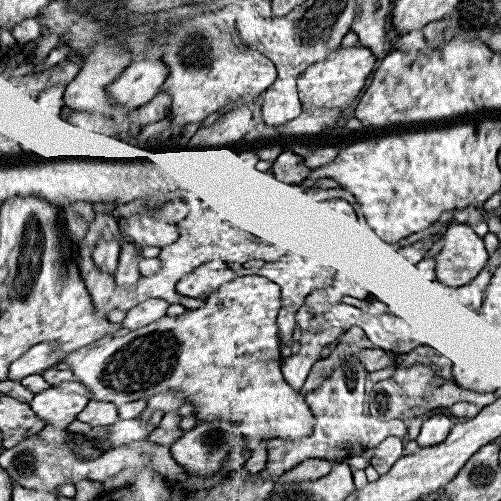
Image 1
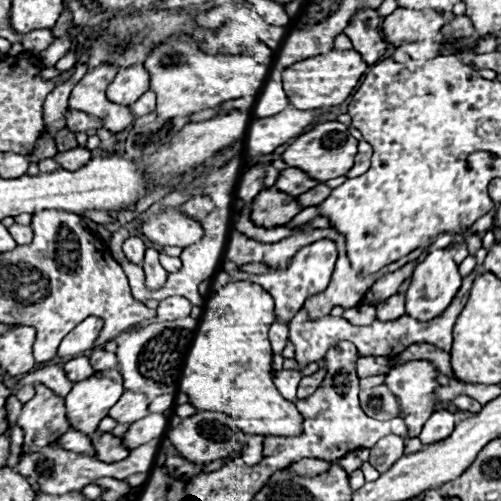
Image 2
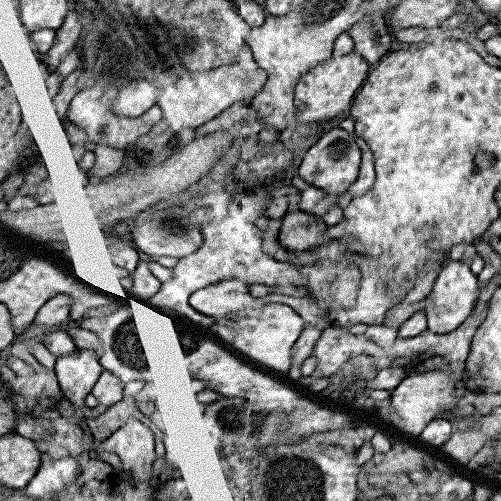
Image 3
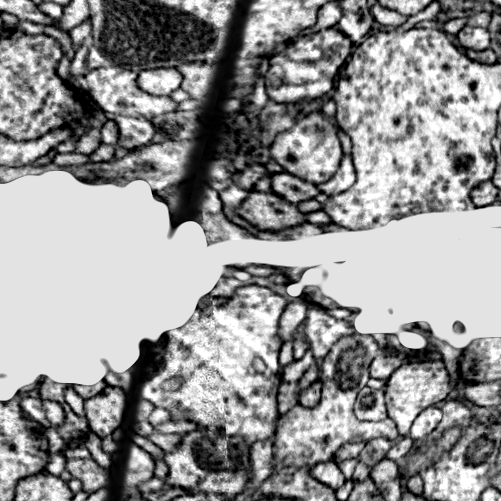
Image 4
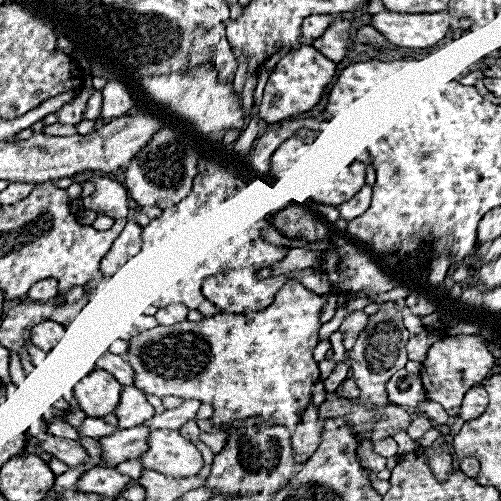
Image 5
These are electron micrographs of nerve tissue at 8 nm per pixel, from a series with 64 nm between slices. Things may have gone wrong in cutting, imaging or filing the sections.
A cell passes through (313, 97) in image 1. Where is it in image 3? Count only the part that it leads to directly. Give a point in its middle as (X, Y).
(326, 91)

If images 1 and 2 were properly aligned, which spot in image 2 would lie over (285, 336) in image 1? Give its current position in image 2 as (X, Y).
(275, 352)

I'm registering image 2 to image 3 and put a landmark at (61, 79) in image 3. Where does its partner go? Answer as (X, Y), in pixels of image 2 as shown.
(60, 73)

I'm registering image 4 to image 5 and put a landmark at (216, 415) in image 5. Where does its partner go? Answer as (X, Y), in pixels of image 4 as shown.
(171, 417)

